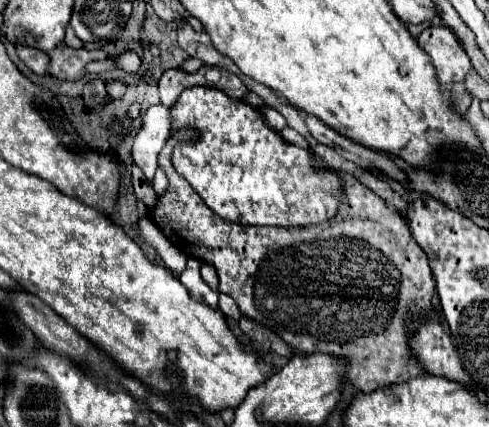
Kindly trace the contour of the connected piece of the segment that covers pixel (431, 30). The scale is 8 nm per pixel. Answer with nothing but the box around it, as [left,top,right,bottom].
[417,23,471,87]

